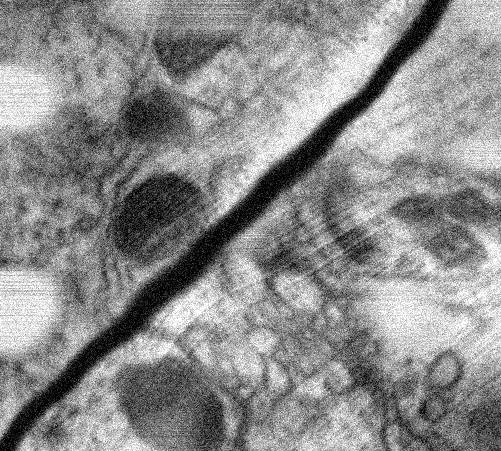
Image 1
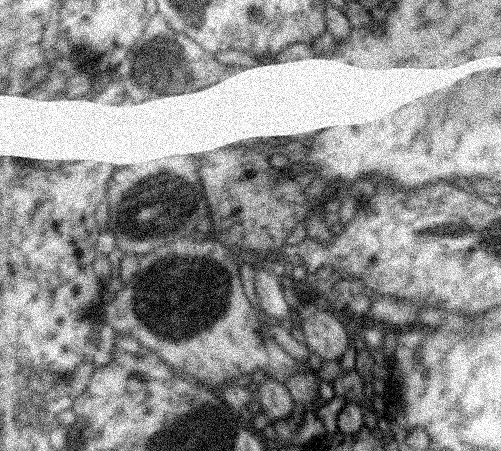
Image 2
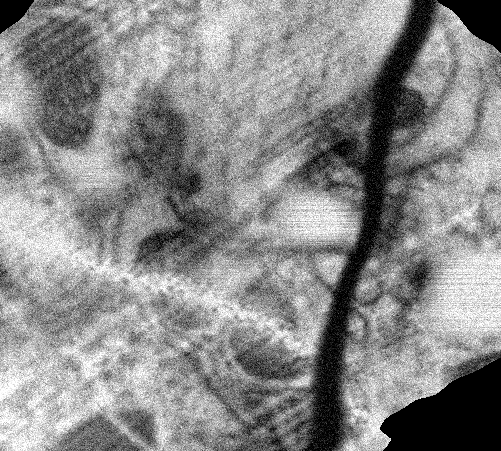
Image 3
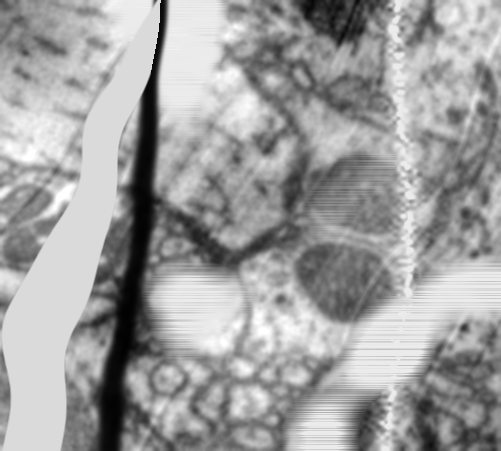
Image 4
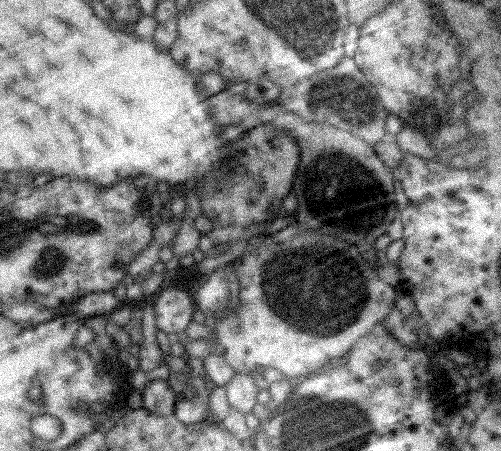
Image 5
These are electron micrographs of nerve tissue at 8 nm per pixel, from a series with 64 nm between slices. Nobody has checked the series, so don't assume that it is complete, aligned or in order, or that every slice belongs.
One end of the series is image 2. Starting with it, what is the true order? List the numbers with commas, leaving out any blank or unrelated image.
2, 5, 1, 3, 4

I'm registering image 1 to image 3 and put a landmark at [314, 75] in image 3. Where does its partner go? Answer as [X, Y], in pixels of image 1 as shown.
[386, 117]

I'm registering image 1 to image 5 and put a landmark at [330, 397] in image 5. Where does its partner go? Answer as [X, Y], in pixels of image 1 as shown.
[155, 362]

